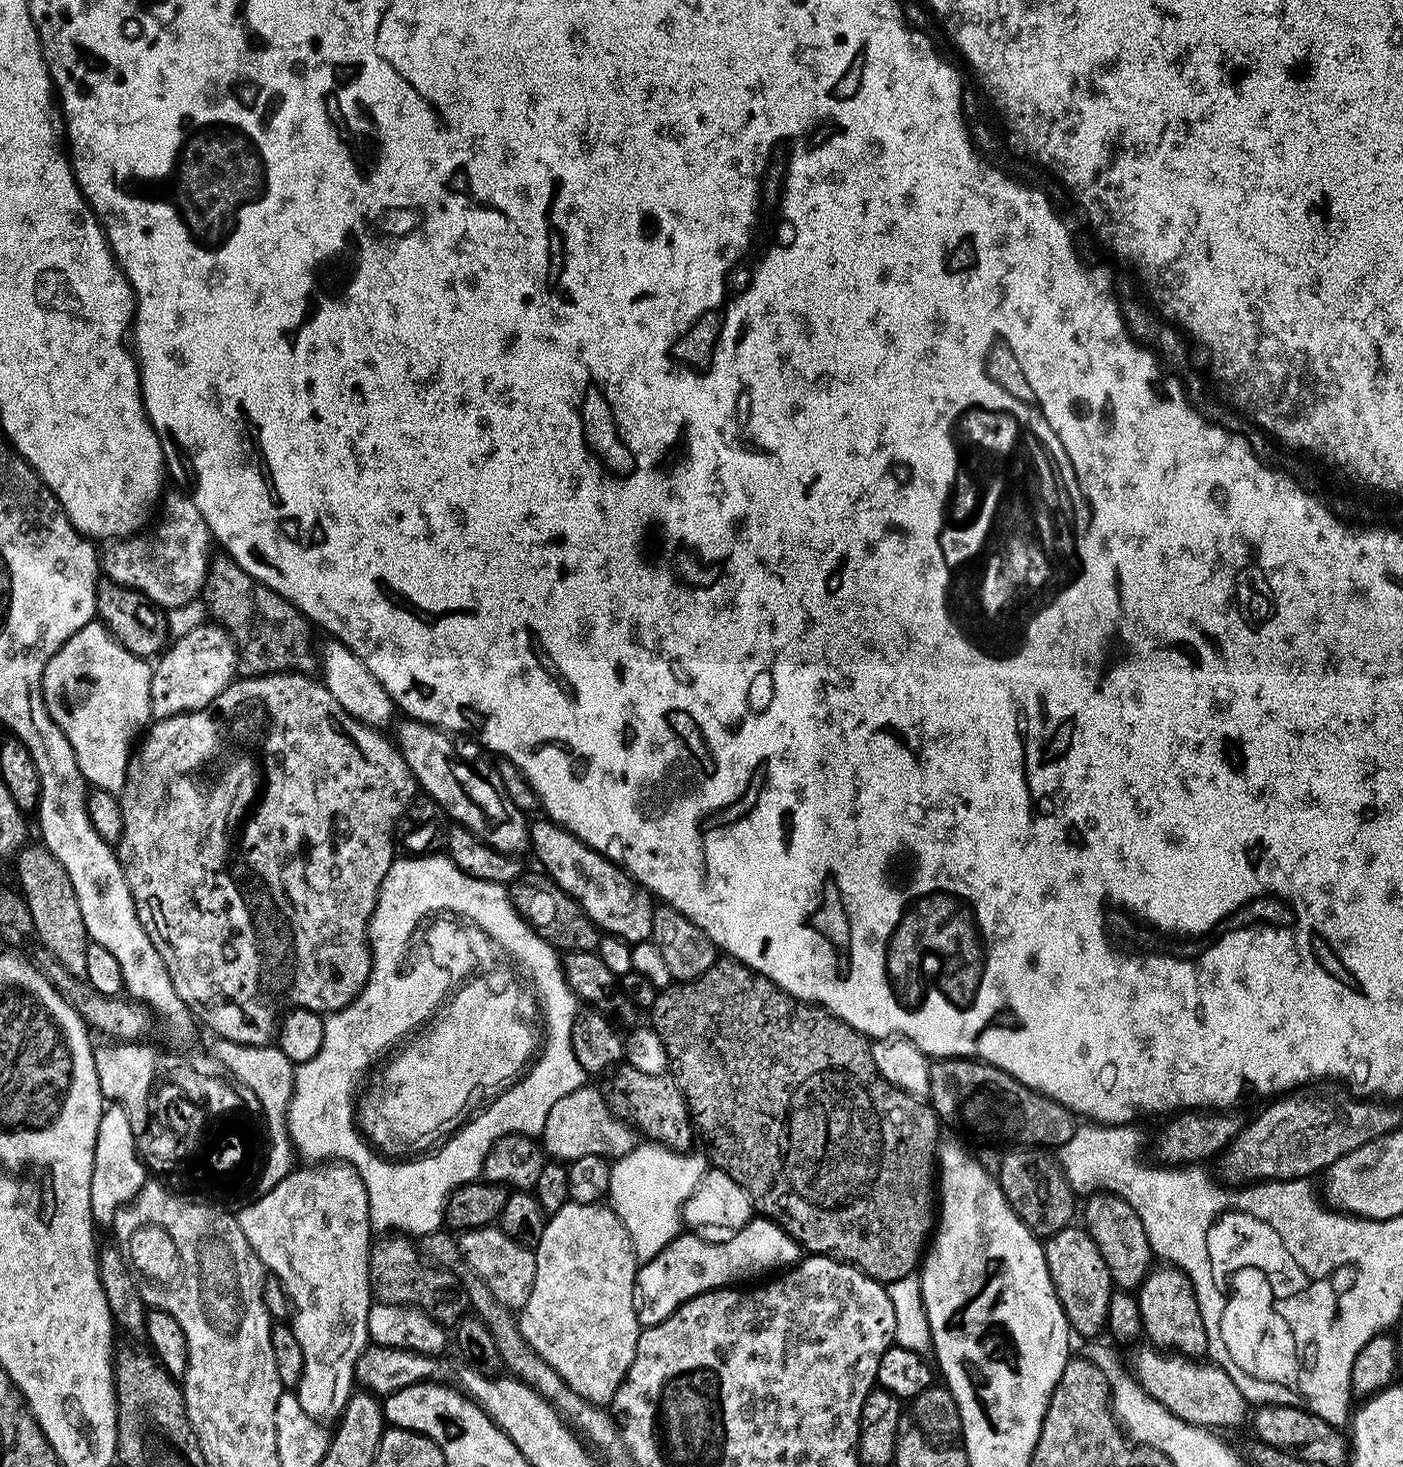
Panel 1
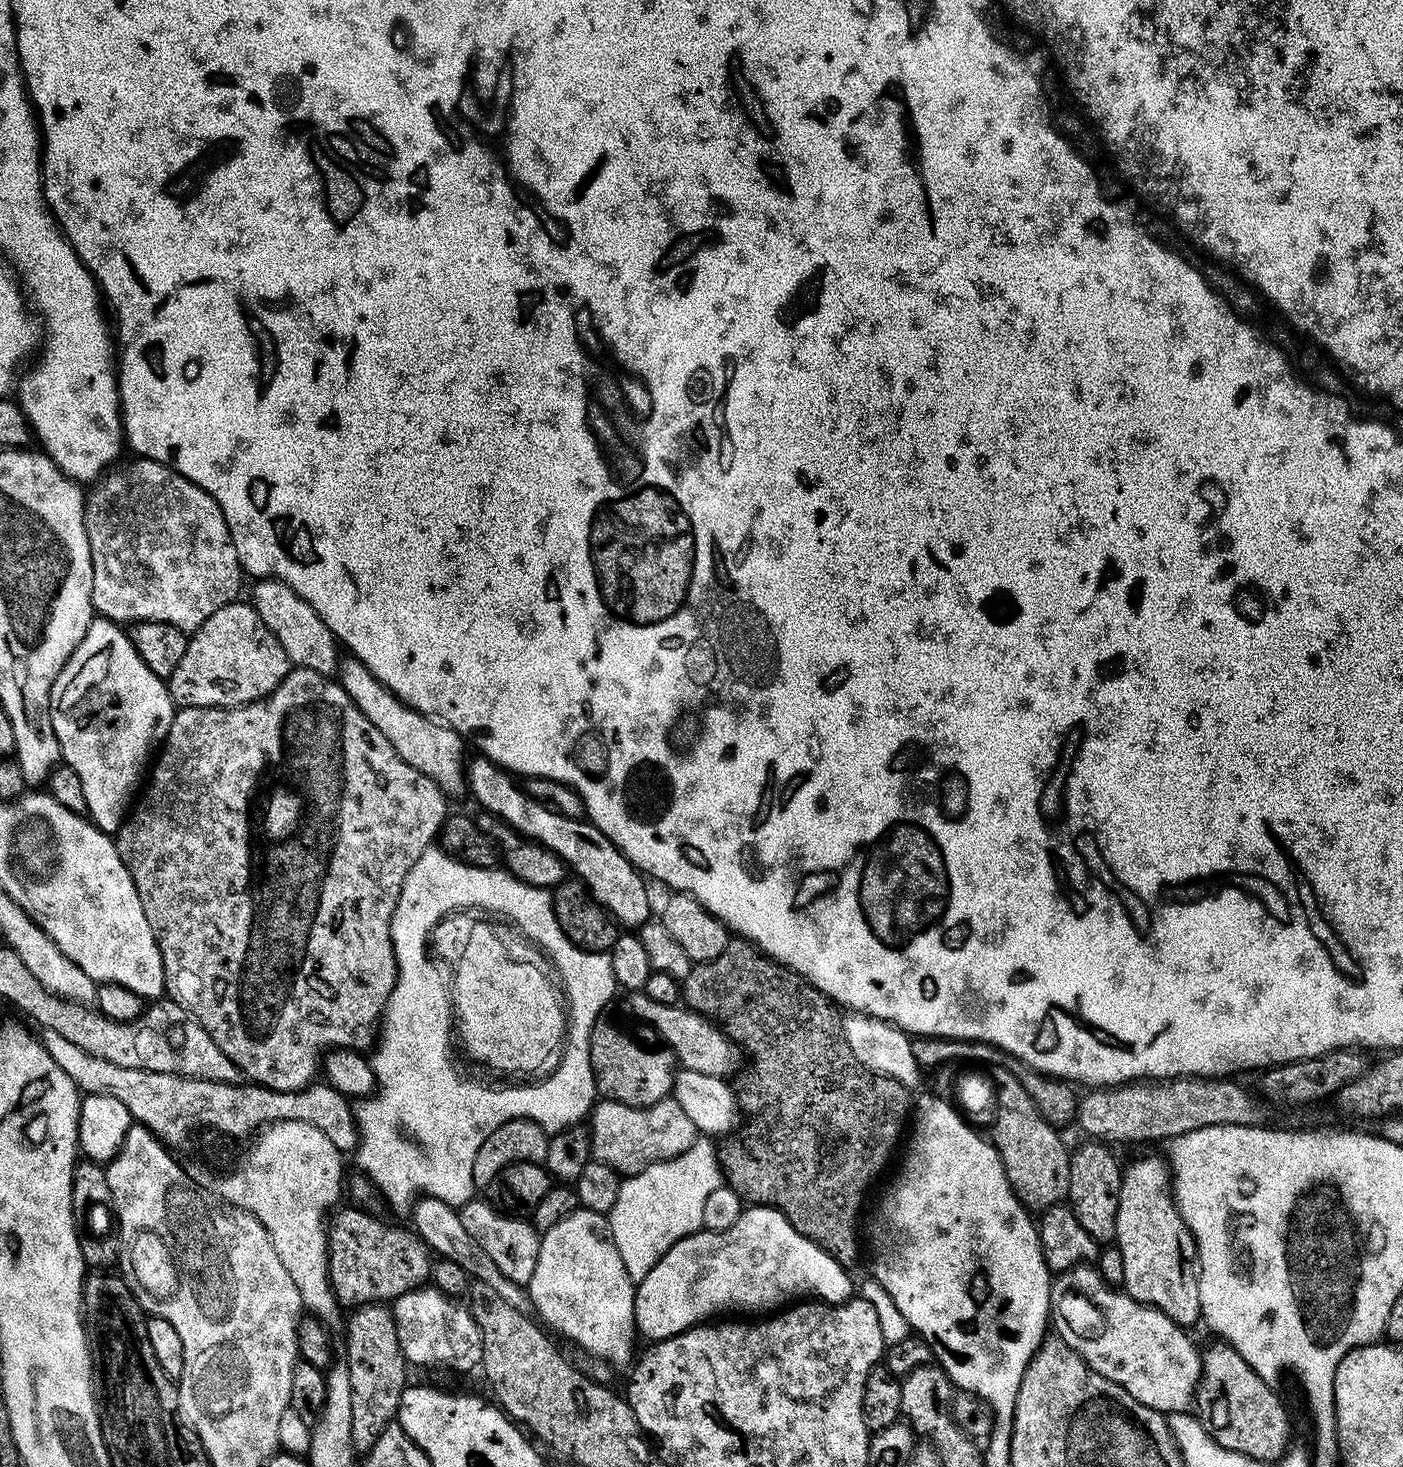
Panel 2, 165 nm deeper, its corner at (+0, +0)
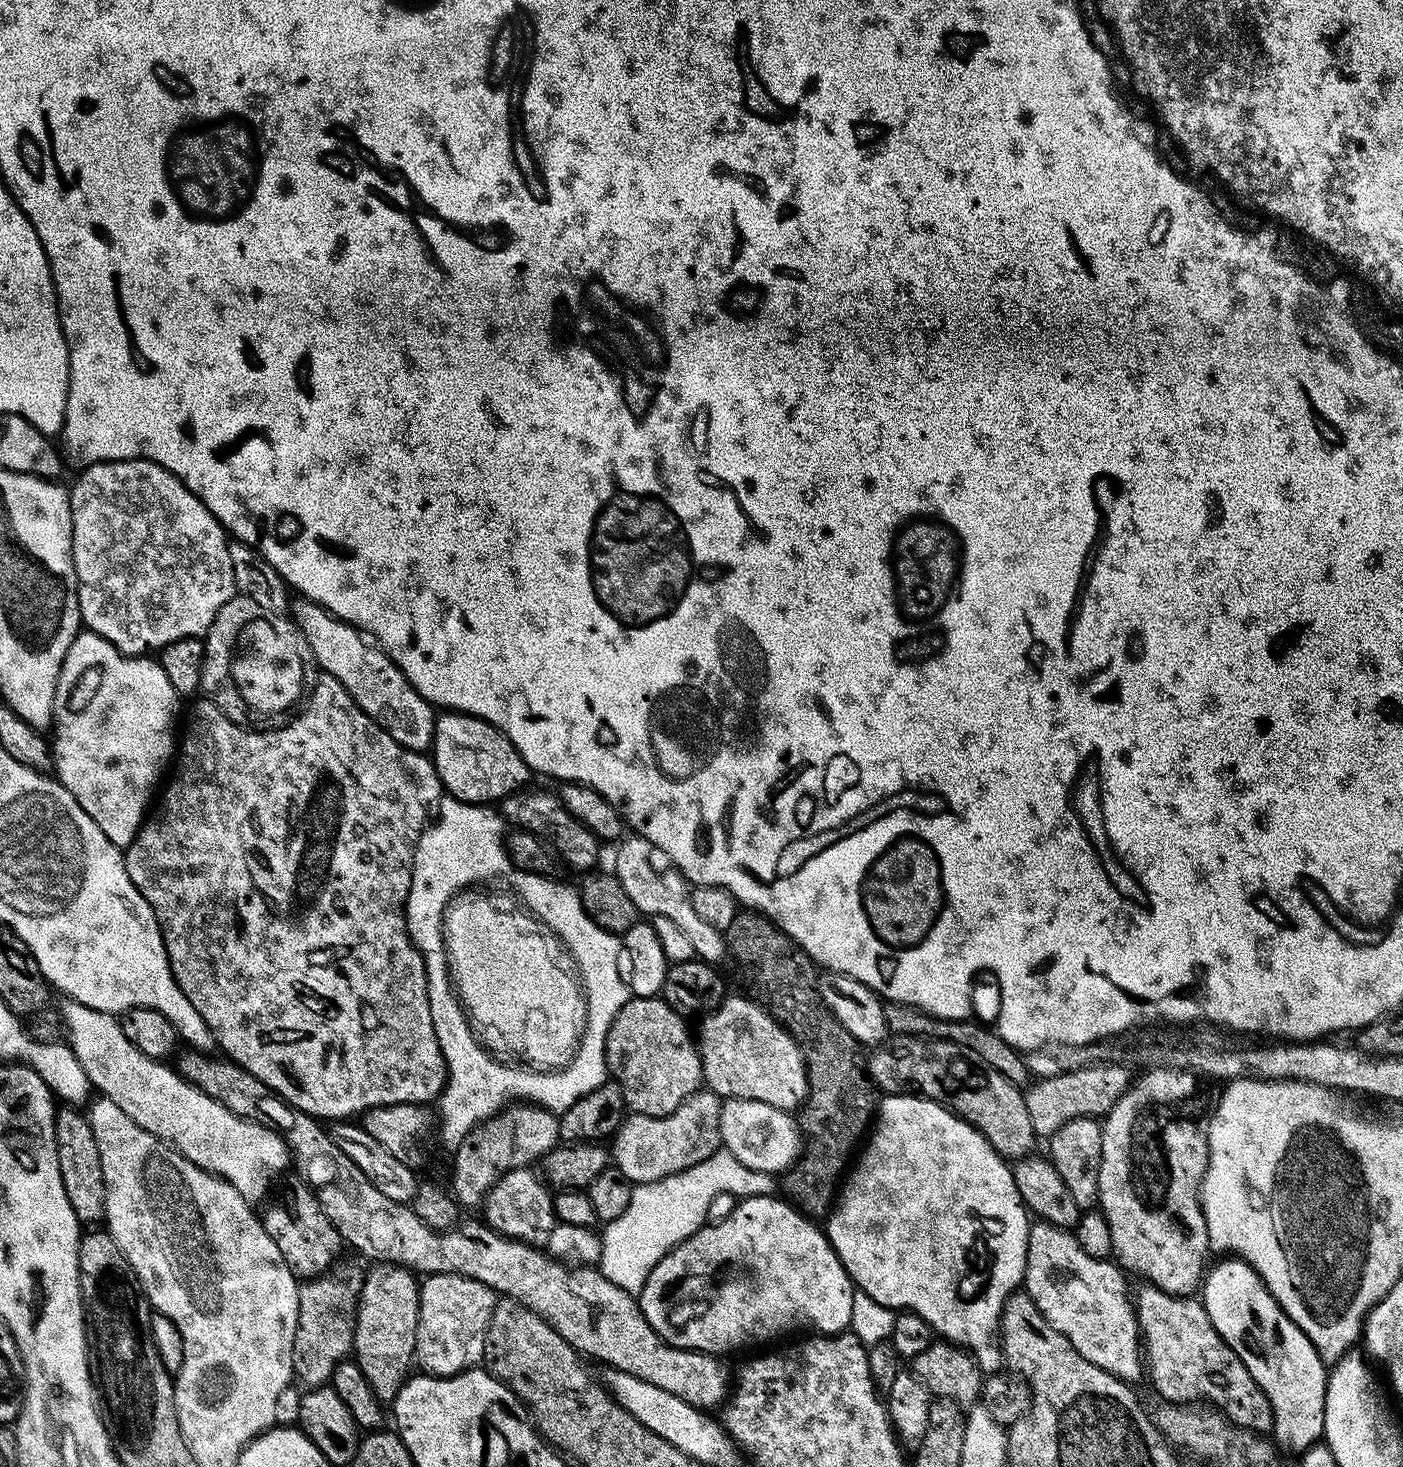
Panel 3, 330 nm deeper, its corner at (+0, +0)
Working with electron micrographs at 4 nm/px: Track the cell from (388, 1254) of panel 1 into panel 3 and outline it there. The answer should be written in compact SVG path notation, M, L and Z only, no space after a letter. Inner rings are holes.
M307 1183L288 1184L273 1204L265 1203L259 1213L266 1234L278 1246L286 1266L298 1278L322 1276L337 1263L342 1249L340 1232L322 1210L320 1199Z

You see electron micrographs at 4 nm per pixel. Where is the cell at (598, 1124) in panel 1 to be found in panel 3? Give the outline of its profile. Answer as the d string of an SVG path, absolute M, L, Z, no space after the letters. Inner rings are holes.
M707 1090L695 1092L678 1110L674 1110L668 1116L637 1116L635 1114L625 1115L620 1121L619 1128L616 1129L610 1140L610 1160L633 1186L645 1184L646 1182L658 1182L670 1174L678 1174L706 1158L710 1154L721 1151L719 1116L721 1108L721 1097L716 1093Z

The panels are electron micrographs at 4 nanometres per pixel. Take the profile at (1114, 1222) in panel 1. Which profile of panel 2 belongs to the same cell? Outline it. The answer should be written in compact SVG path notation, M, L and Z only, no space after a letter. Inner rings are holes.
M1084 1142L1080 1149L1070 1155L1070 1190L1067 1203L1072 1213L1082 1222L1082 1230L1096 1240L1097 1245L1108 1246L1116 1238L1118 1218L1118 1194L1122 1164L1116 1161L1113 1149L1104 1142Z

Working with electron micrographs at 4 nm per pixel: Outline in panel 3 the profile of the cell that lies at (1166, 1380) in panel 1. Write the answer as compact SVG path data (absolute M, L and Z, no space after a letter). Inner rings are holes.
M1036 1222L1031 1225L1028 1229L1028 1249L1026 1250L1026 1270L1024 1271L1024 1282L1022 1285L1023 1291L1027 1292L1029 1298L1036 1303L1038 1306L1038 1310L1042 1313L1042 1315L1046 1318L1046 1322L1050 1322L1050 1326L1054 1326L1054 1330L1058 1330L1062 1333L1064 1337L1068 1339L1070 1342L1070 1346L1074 1346L1074 1350L1078 1350L1078 1354L1082 1354L1082 1358L1086 1358L1086 1362L1094 1362L1094 1366L1098 1366L1102 1370L1106 1370L1111 1376L1116 1376L1118 1379L1125 1382L1133 1382L1132 1380L1136 1380L1139 1376L1143 1377L1146 1372L1146 1365L1142 1359L1142 1341L1140 1339L1140 1323L1136 1320L1136 1310L1134 1307L1133 1297L1130 1295L1130 1288L1128 1292L1128 1284L1126 1281L1125 1273L1121 1271L1119 1267L1111 1259L1107 1260L1099 1260L1098 1258L1090 1258L1090 1254L1086 1254L1086 1250L1082 1250L1082 1246L1078 1246L1078 1242L1076 1241L1075 1235L1071 1231L1065 1230L1063 1228L1056 1228L1053 1224L1045 1224L1043 1222Z

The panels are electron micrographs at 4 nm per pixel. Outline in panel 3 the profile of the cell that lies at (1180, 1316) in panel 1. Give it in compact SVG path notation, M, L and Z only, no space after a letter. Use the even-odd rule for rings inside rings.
M1150 1068L1144 1071L1141 1071L1141 1076L1137 1075L1135 1079L1133 1079L1132 1083L1129 1084L1128 1089L1124 1091L1122 1094L1122 1098L1118 1098L1118 1102L1114 1102L1114 1106L1111 1110L1108 1111L1108 1115L1103 1117L1102 1120L1102 1162L1100 1163L1100 1169L1098 1170L1098 1194L1100 1195L1098 1201L1099 1211L1103 1212L1104 1217L1106 1218L1106 1222L1110 1226L1110 1242L1112 1243L1112 1256L1114 1257L1115 1263L1119 1265L1121 1269L1125 1273L1131 1274L1133 1272L1136 1276L1141 1276L1141 1281L1147 1282L1151 1287L1157 1288L1158 1290L1162 1290L1166 1294L1170 1294L1171 1296L1186 1296L1191 1297L1193 1295L1192 1292L1201 1287L1202 1281L1206 1275L1206 1263L1204 1264L1204 1259L1207 1256L1210 1256L1210 1249L1208 1247L1208 1231L1206 1230L1206 1218L1204 1217L1204 1211L1202 1210L1202 1206L1200 1205L1200 1183L1202 1182L1202 1178L1206 1174L1206 1170L1208 1169L1208 1134L1203 1123L1195 1124L1192 1120L1187 1120L1184 1117L1184 1103L1187 1102L1188 1099L1191 1098L1192 1095L1196 1092L1196 1083L1198 1083L1197 1077L1190 1072L1183 1072L1180 1068Z

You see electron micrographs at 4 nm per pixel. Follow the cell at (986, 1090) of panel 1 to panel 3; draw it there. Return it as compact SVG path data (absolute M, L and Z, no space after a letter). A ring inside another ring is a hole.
M891 1002L884 1004L884 1021L888 1027L888 1032L892 1036L921 1036L923 1040L945 1040L956 1045L957 1049L969 1048L976 1056L981 1056L987 1067L993 1068L996 1072L1001 1072L1010 1082L1024 1086L1029 1083L1030 1073L1028 1061L1017 1049L1010 1047L1002 1039L1000 1033L988 1028L984 1024L975 1024L975 1019L967 1020L939 1020L936 1016L931 1016L928 1012L923 1012L920 1008L915 1008L909 1004L894 1004Z

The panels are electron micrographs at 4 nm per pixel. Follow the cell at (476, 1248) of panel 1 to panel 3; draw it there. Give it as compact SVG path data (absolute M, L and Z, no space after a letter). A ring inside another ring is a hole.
M531 1167L515 1168L502 1174L502 1178L498 1178L496 1185L488 1191L482 1205L483 1219L495 1232L509 1236L511 1240L544 1246L558 1223L552 1198L553 1193L539 1171Z

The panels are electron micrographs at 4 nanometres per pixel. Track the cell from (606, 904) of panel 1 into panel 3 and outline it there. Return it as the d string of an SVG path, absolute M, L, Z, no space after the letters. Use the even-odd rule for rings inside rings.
M444 710L437 715L436 733L432 739L430 759L436 766L443 791L453 800L461 800L467 804L491 805L499 802L512 792L518 792L529 783L530 769L528 763L518 754L518 750L506 738L506 734L498 731L493 724L477 716L468 716L465 712Z

